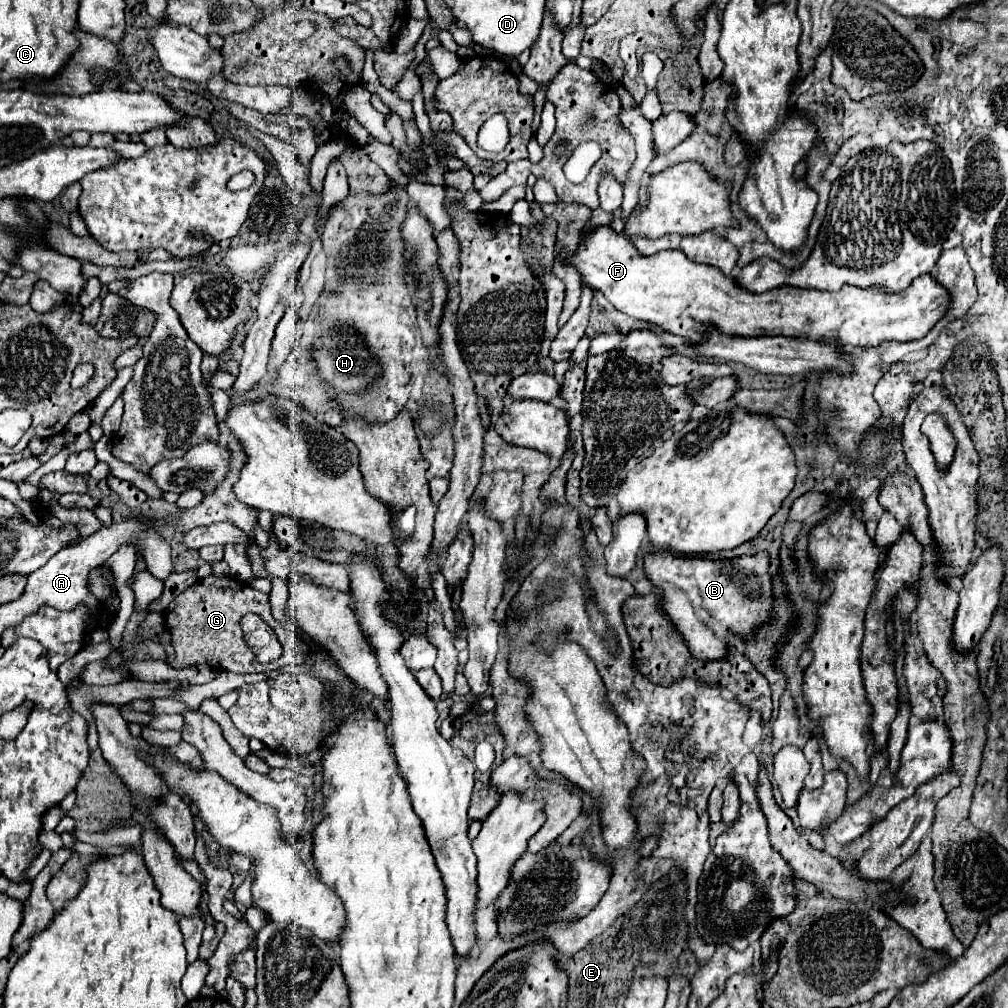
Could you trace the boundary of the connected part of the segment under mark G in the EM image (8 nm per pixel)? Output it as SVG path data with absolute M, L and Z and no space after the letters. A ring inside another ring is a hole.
M230 576L206 577L190 585L186 591L176 595L168 609L164 611L166 629L172 635L172 647L176 651L176 659L172 661L172 667L188 667L188 665L210 665L212 669L220 671L232 671L232 673L264 673L270 669L280 669L288 663L302 663L304 661L304 637L296 637L294 631L286 629L272 617L268 595L250 587L248 583L236 581ZM256 611L262 615L262 619L276 631L280 645L282 645L282 657L272 663L258 663L254 653L248 649L248 645L242 639L240 619Z

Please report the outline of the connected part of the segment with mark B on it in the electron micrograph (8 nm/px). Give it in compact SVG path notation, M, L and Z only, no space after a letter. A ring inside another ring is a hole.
M658 551L654 555L644 557L644 569L650 581L662 589L662 609L678 627L680 635L688 643L692 655L696 659L720 659L728 649L726 635L750 635L758 625L768 621L768 611L772 607L772 587L768 577L768 555L746 555L724 561L710 559L690 559L690 557L674 557L670 551Z

